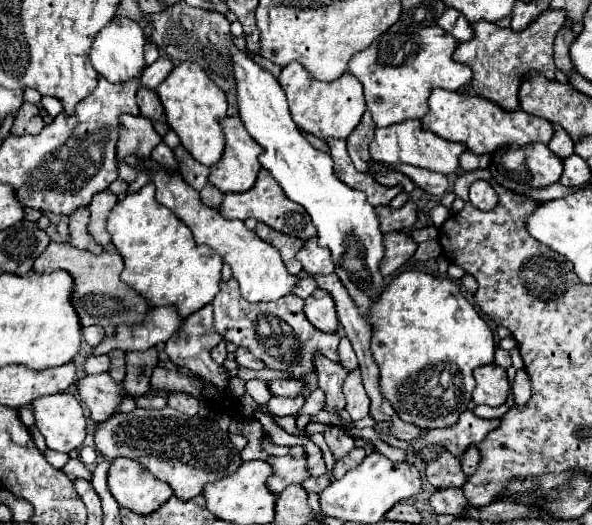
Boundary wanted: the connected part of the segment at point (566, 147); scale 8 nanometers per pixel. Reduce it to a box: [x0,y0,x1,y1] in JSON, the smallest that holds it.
[548,124,574,158]

